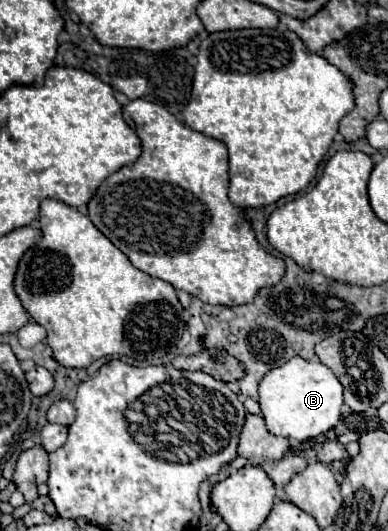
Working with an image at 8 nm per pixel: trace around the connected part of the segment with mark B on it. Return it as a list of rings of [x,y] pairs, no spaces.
[[[293,357],[263,377],[259,385],[259,405],[265,417],[265,425],[273,435],[305,441],[327,433],[339,423],[343,407],[343,385],[321,361]]]

